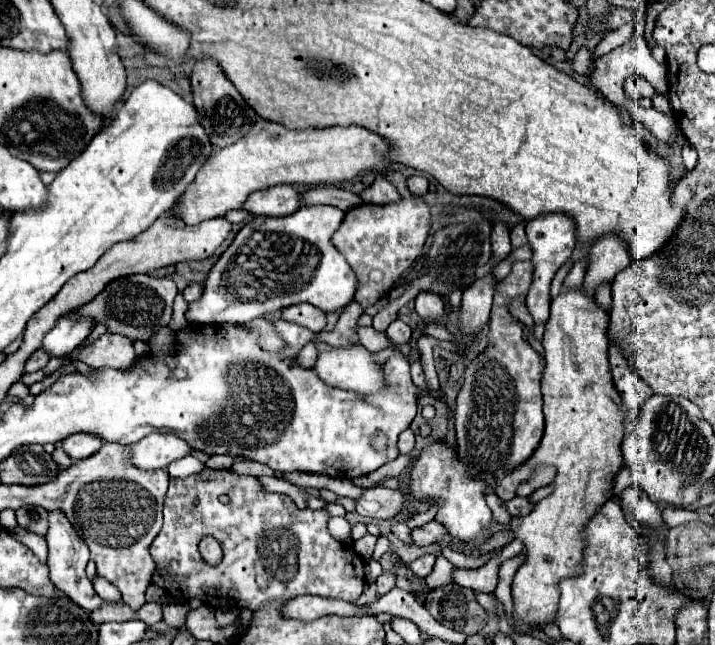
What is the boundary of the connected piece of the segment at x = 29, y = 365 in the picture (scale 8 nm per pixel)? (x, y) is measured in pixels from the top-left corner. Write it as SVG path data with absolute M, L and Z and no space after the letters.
M42 348L36 350L36 352L28 358L28 362L26 362L26 372L34 372L34 370L44 368L44 366L48 364L48 360L50 360L50 356L46 356L46 354L48 354L48 352L44 352Z

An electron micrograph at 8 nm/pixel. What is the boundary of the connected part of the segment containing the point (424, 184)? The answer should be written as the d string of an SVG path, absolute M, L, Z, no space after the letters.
M410 176L406 178L406 186L414 196L424 196L428 192L428 180L424 176Z

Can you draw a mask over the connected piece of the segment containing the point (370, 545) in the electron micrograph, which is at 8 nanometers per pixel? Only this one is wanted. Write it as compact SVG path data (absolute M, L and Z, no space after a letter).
M366 534L362 540L354 542L354 550L356 550L360 556L364 556L366 560L370 560L370 558L372 558L374 546L376 546L376 538L374 538L374 536L370 536L370 534Z

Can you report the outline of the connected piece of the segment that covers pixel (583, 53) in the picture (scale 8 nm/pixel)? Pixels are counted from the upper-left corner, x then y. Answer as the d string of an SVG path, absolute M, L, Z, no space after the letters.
M582 48L582 50L576 54L576 60L574 60L574 70L576 70L576 74L582 76L582 78L586 78L586 76L590 74L590 70L592 70L592 62L594 62L592 54L590 54L586 48Z

